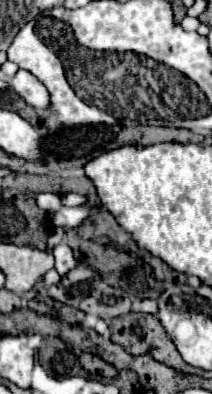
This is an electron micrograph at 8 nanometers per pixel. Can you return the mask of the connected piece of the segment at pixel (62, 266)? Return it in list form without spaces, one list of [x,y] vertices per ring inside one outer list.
[[[57,244],[53,248],[53,258],[55,260],[54,268],[59,276],[65,276],[69,270],[73,270],[77,266],[73,250],[67,244]]]

